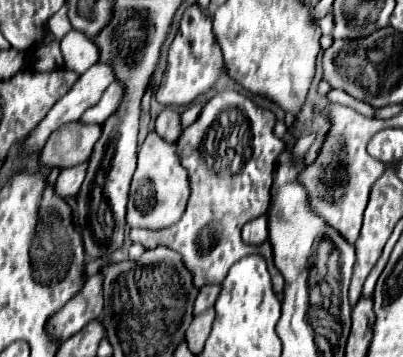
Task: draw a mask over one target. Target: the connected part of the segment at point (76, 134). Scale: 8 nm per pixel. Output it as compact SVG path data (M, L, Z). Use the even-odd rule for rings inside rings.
M71 122L57 128L43 148L41 162L49 168L71 168L89 160L91 148L95 146L95 140L99 140L99 132L99 124L83 122Z

